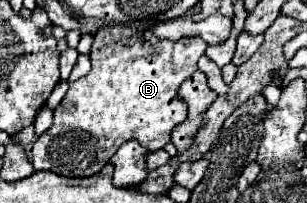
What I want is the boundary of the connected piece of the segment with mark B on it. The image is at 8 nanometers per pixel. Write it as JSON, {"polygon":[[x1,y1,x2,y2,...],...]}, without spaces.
{"polygon":[[103,26,95,32,95,42,91,46,91,72,69,84,69,90,61,104,55,108,53,124,47,132,43,132,31,148,31,162,35,170,49,170,61,176,93,176,97,174,111,156,119,150,119,146,127,140,139,140,141,146,151,150,161,150,169,142,171,130,187,118,187,106,177,96,179,84,189,78,197,70,197,60,205,54,207,42,199,40,199,36,181,38,177,42,161,40,157,36,137,30,137,34,129,38,121,38,117,26]]}

